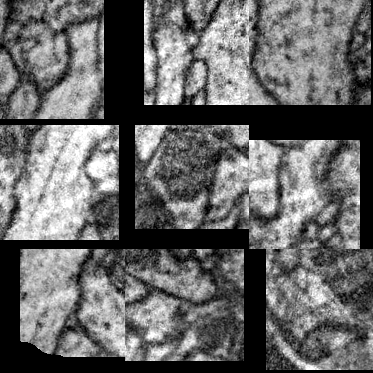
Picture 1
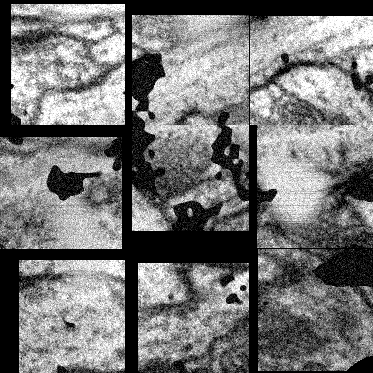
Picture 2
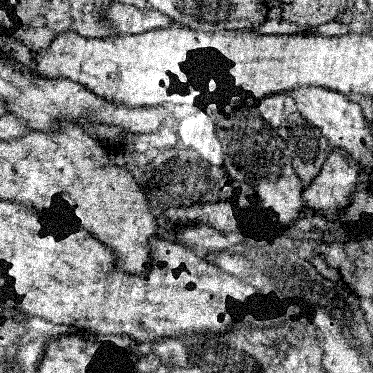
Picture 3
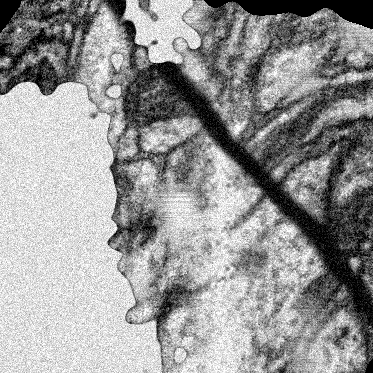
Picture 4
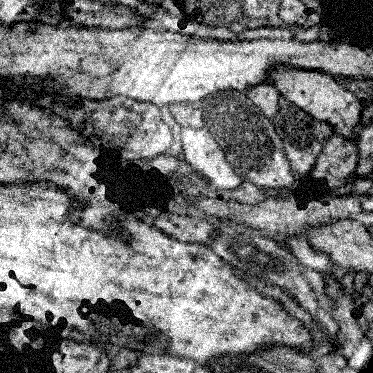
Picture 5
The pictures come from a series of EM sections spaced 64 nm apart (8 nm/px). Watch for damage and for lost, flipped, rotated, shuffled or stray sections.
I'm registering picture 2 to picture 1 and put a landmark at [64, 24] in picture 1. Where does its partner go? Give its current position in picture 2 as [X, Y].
[50, 91]

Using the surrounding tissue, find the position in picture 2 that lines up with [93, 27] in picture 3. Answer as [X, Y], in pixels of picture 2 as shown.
[67, 72]

